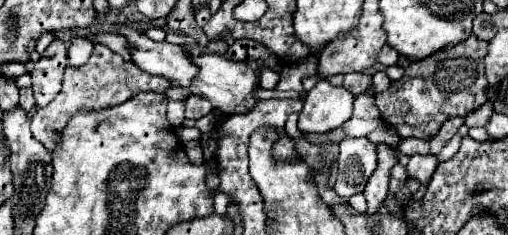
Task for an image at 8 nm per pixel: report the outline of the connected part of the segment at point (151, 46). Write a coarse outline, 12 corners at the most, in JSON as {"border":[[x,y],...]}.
{"border":[[131,25],[127,39],[131,63],[175,81],[189,93],[199,69],[183,47],[153,41]]}

